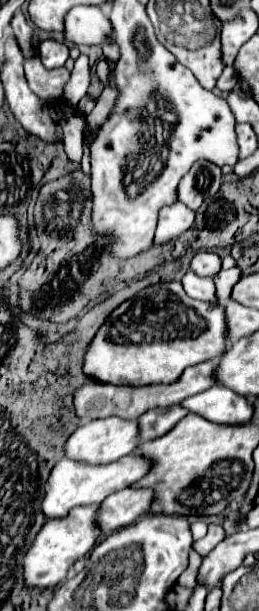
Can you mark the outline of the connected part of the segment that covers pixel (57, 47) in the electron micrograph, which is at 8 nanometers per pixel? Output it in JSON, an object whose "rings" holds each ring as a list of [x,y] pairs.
{"rings":[[[43,40],[39,44],[39,54],[45,68],[61,68],[69,58],[69,48],[57,40]]]}

